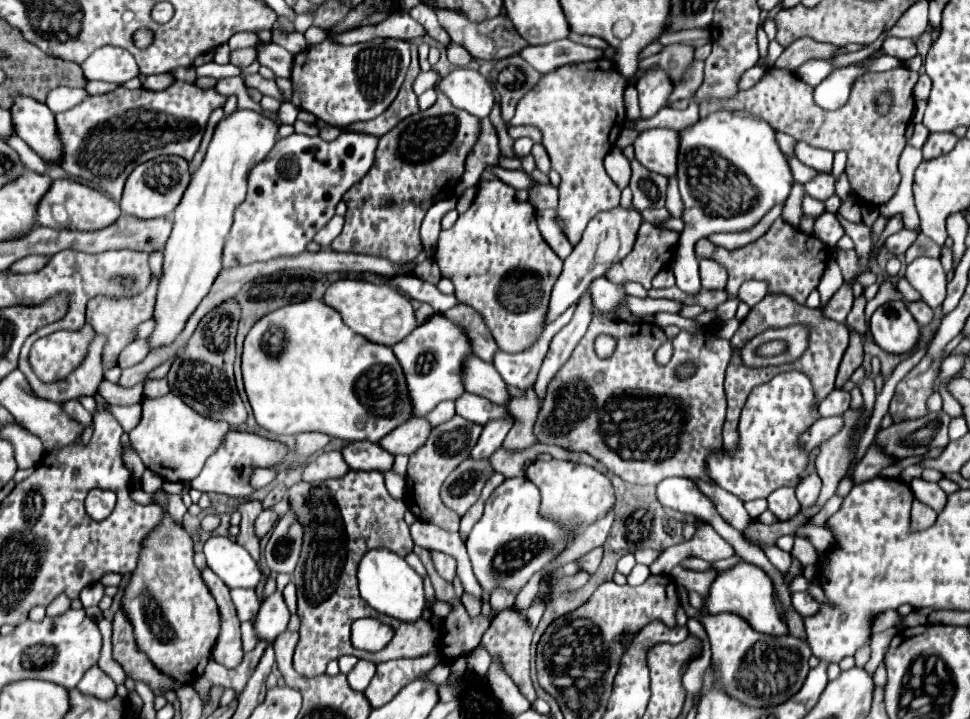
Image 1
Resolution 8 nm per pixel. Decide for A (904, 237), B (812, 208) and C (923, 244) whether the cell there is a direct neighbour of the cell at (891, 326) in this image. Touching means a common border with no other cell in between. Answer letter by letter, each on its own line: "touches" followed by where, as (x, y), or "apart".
A: apart
B: apart
C: apart

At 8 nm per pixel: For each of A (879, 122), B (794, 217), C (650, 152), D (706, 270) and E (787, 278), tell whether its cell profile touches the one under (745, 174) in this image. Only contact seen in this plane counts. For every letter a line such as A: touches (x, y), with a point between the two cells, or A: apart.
A: touches (745, 111)
B: touches (789, 192)
C: touches (676, 153)
D: touches (699, 274)
E: touches (695, 246)

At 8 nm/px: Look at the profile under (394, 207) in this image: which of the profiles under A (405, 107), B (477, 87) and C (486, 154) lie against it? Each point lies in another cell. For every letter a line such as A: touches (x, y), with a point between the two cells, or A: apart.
A: touches (398, 123)
B: touches (458, 107)
C: touches (469, 153)

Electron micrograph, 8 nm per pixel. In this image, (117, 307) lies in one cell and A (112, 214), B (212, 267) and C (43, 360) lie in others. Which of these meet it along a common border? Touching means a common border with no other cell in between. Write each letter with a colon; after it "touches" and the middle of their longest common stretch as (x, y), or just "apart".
A: apart
B: touches (155, 297)
C: touches (91, 327)

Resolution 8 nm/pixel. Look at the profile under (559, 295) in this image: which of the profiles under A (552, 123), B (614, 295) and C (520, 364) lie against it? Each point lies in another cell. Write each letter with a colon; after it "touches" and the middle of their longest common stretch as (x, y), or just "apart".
A: touches (590, 221)
B: touches (593, 282)
C: touches (561, 313)

